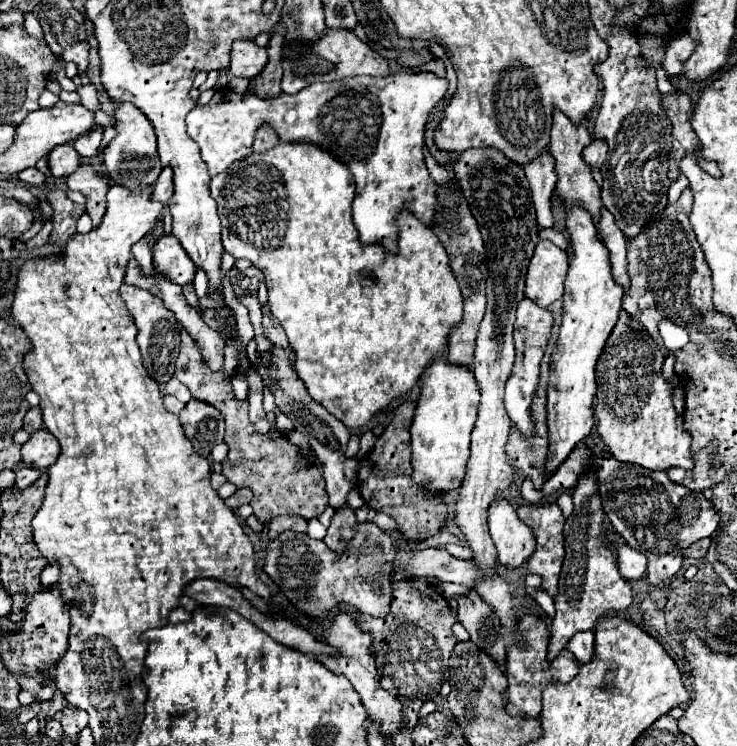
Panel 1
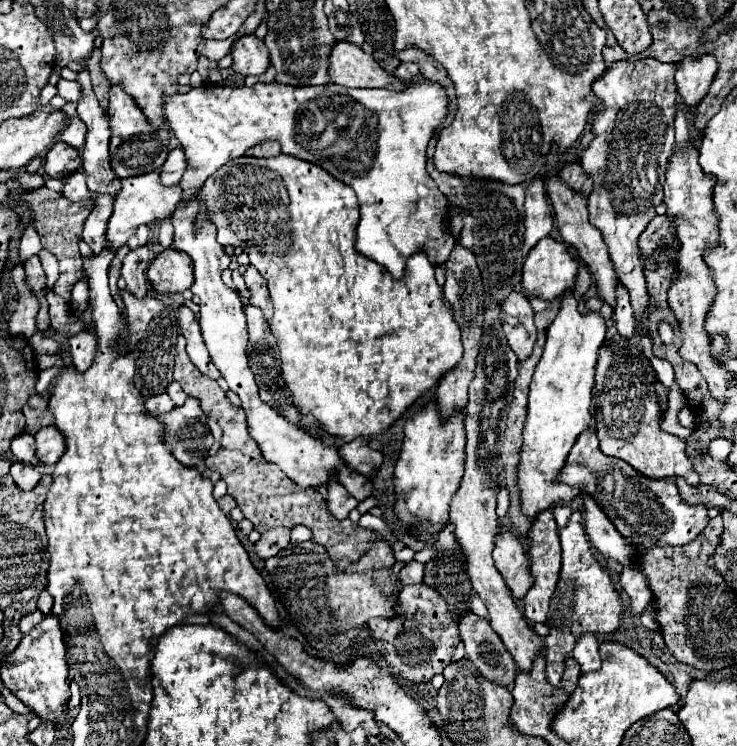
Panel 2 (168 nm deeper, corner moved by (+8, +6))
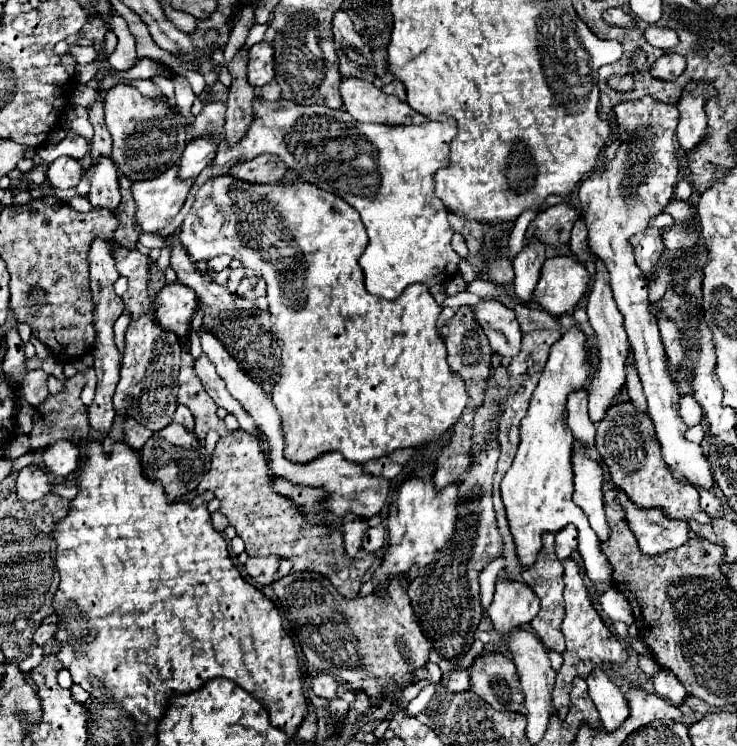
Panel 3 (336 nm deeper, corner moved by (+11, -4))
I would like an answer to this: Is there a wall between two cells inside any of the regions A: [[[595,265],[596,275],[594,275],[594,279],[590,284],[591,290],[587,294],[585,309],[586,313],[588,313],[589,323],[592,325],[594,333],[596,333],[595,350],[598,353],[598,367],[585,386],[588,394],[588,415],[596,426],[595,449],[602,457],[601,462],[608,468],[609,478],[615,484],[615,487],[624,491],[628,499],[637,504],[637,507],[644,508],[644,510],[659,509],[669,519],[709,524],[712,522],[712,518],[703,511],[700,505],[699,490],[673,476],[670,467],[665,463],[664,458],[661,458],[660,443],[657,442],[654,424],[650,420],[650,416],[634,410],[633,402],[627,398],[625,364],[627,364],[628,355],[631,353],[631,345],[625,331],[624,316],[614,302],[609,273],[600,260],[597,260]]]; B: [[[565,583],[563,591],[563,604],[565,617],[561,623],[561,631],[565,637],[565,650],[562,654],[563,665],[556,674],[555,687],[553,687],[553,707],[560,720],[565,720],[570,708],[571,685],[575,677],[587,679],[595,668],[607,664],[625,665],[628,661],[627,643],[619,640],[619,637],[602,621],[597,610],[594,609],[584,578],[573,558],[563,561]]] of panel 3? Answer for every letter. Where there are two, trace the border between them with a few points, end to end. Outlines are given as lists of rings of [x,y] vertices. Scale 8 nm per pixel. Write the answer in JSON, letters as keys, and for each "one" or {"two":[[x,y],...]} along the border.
{"A":{"two":[[624,388],[621,390],[616,403],[595,424]]},"B":"one"}

